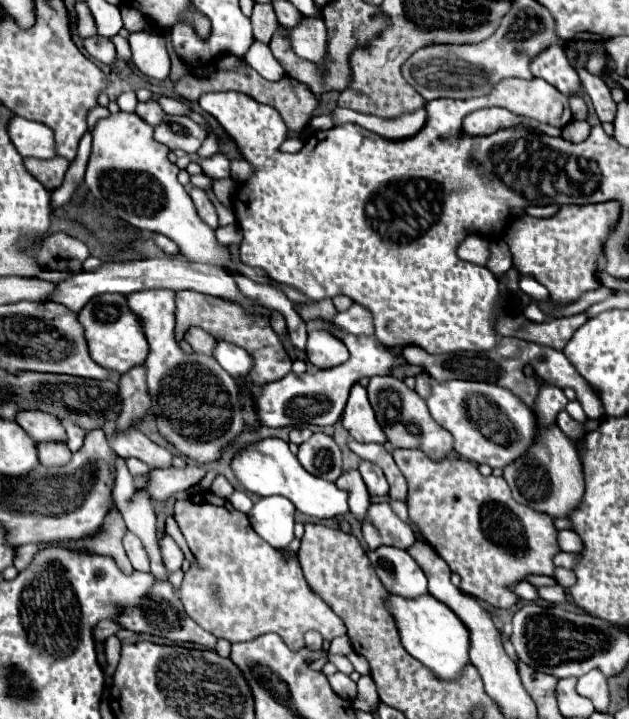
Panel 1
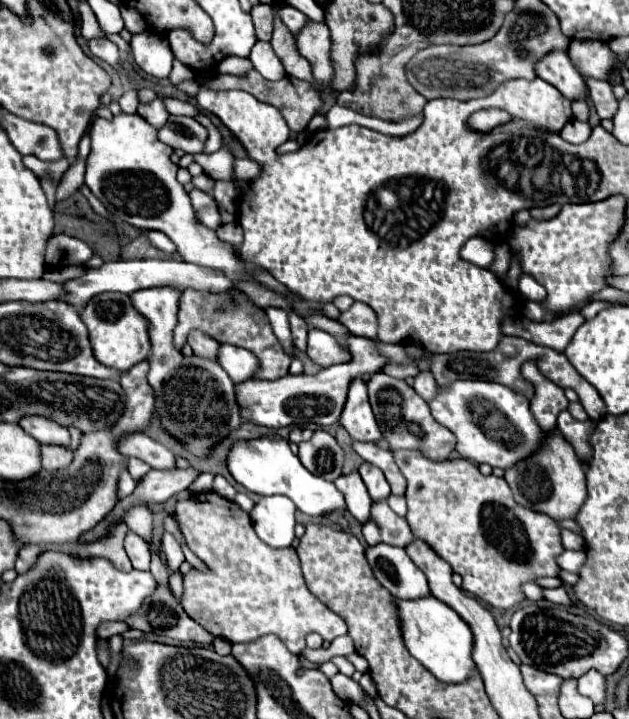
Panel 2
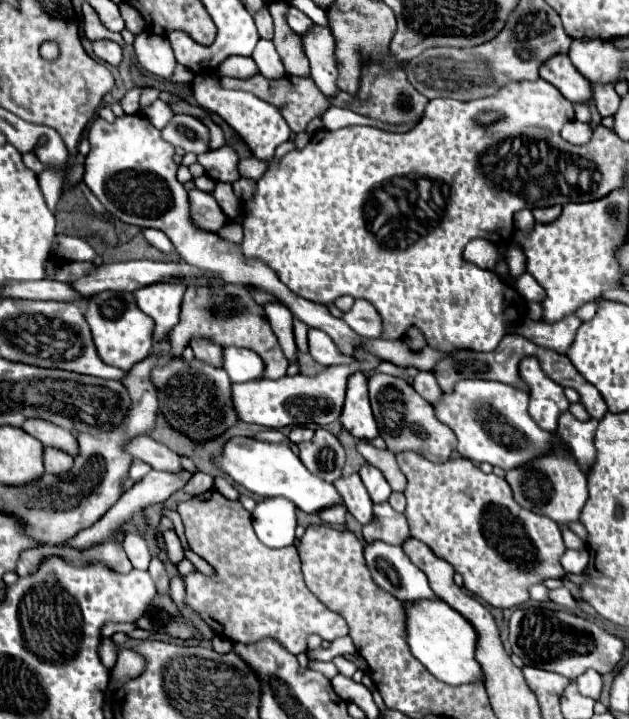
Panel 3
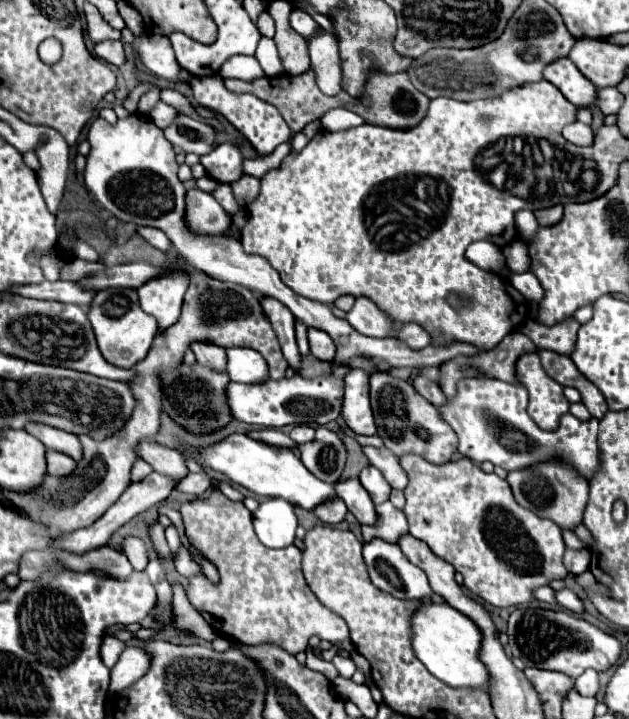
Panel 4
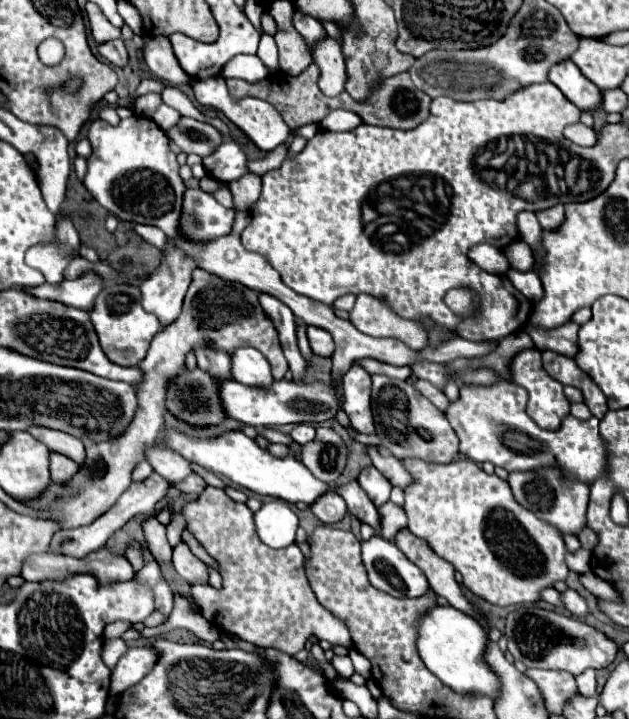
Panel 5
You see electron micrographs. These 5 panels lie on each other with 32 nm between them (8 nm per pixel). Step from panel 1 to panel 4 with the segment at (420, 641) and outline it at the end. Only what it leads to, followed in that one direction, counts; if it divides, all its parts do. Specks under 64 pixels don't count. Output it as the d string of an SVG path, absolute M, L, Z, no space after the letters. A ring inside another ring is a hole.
M430 602L414 614L412 628L414 652L438 680L452 688L478 688L484 692L490 690L490 672L478 658L478 650L482 648L482 630L478 630L470 618L448 604Z

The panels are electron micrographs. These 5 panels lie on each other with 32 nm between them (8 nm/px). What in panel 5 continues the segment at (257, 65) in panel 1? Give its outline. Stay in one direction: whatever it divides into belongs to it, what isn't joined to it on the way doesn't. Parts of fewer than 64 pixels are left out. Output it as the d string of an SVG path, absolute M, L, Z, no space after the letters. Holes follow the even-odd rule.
M266 34L262 36L258 56L270 70L278 70L278 50L276 50L276 42L272 36L266 36Z

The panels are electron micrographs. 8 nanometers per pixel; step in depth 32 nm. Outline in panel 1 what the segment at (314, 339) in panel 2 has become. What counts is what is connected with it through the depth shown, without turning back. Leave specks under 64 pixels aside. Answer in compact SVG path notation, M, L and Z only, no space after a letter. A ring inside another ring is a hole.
M326 330L308 332L306 354L308 354L308 360L318 368L332 368L346 362L348 358L346 346L340 344L340 340Z

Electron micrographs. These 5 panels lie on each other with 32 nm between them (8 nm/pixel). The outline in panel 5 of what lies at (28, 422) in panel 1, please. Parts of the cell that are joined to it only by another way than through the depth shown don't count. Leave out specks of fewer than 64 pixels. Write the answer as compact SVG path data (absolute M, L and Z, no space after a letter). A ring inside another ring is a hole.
M32 426L28 432L36 440L40 440L44 446L48 446L52 452L68 456L78 466L82 466L82 462L86 462L86 450L84 450L82 440L78 440L66 432L58 432L58 430L50 430L50 428L42 428L42 426Z

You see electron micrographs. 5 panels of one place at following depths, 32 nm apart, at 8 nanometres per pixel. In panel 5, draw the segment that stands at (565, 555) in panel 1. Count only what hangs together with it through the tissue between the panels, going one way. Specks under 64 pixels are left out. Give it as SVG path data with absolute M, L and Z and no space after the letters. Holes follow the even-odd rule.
M580 548L578 552L568 552L566 554L566 564L570 570L576 570L580 574L588 572L590 570L590 552Z

